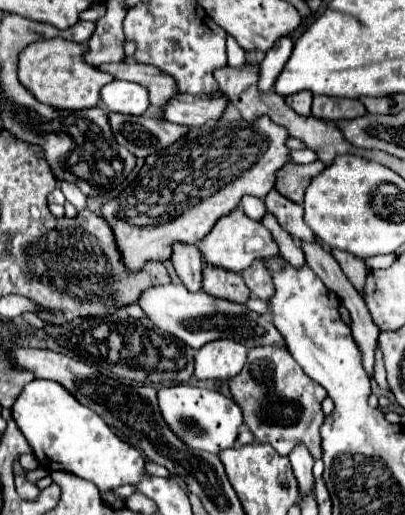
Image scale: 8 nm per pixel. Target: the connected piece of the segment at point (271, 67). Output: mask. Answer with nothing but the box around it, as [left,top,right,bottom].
[259,36,293,92]

